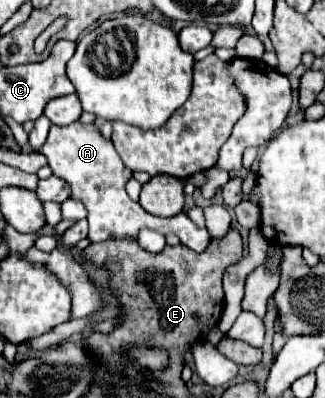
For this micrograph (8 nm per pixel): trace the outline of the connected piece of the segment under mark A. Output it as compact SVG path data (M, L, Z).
M74 122L70 126L50 126L50 134L46 144L40 148L40 152L48 158L48 166L52 168L54 176L66 180L70 184L70 198L76 202L82 202L88 210L88 240L90 242L106 242L110 238L132 238L138 240L138 232L142 228L156 230L160 234L176 234L184 246L188 246L194 252L202 252L202 248L208 246L210 234L206 228L198 228L186 212L176 214L174 218L158 218L148 214L138 202L130 200L126 194L126 182L132 178L132 172L122 164L120 156L116 154L110 140L106 140L92 124L82 126L80 122Z

